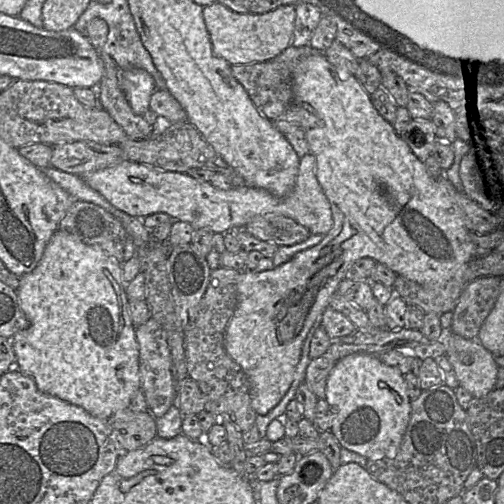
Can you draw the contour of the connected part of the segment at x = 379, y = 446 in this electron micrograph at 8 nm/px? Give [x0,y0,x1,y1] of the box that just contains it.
[324,353,411,460]

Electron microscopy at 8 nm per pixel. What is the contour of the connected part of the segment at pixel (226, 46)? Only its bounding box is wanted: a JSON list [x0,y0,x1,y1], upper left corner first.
[203,1,296,65]

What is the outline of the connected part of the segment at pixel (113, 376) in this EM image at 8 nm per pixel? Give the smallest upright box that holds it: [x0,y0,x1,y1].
[12,229,140,419]

